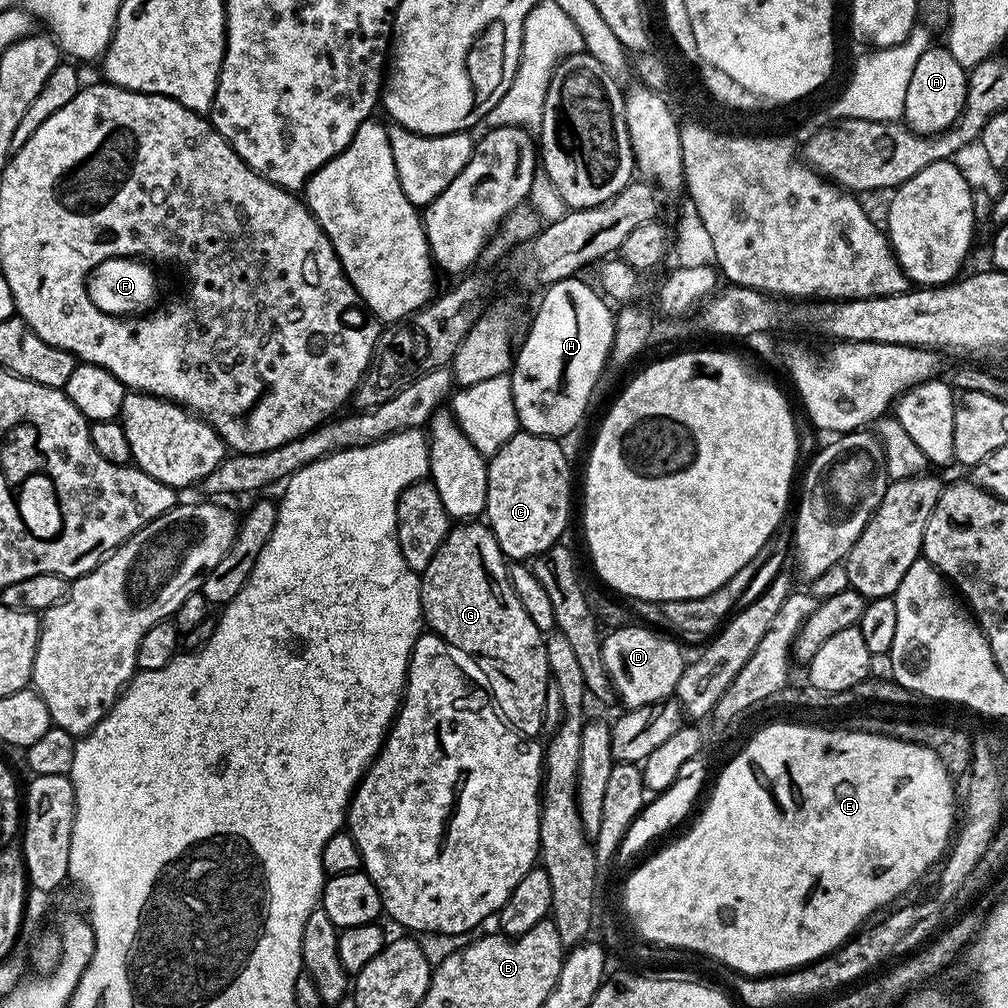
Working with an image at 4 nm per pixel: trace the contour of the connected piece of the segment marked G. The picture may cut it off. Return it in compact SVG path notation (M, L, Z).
M460 522L455 526L449 527L448 537L442 542L442 546L438 546L438 554L434 554L434 558L430 558L430 566L426 566L426 570L420 578L420 605L424 611L422 620L431 631L437 636L442 637L446 642L450 642L452 646L458 646L460 652L471 660L476 670L486 675L485 687L492 697L492 703L496 705L501 716L525 738L536 738L544 732L544 707L546 706L546 686L550 683L550 673L548 671L548 659L546 658L546 636L545 633L538 630L538 626L534 626L534 622L530 622L526 610L522 610L522 602L518 602L518 594L514 594L514 586L508 577L509 561L502 554L502 550L498 546L498 542L494 538L491 528L484 522Z

